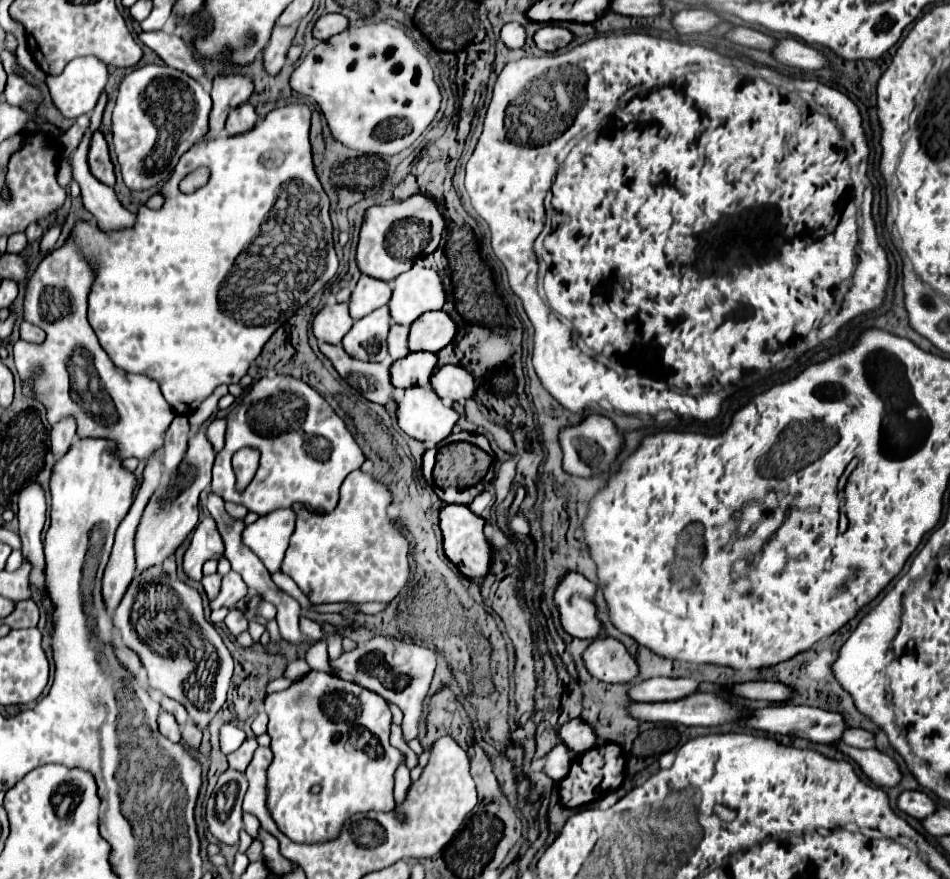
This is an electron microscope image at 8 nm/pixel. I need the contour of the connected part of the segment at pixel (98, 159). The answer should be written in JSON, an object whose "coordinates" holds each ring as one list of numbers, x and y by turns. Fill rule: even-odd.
{"coordinates":[[100,132,92,136,90,142,90,152,88,152,88,164,92,174,104,182,106,186,114,186,114,166,108,156,108,144]]}

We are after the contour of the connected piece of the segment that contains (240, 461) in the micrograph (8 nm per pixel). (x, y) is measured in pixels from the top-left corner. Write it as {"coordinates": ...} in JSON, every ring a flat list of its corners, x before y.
{"coordinates":[[242,448,232,457,232,466,236,475,236,488,244,490,253,479,258,468,260,453,253,448]]}

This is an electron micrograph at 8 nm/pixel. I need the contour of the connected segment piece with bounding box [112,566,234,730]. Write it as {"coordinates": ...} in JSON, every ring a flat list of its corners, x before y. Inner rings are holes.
{"coordinates":[[156,566,148,572,134,576,112,620,114,620,114,626,120,630,122,642,134,652,138,652,138,656,142,658,142,664,148,672,148,686,178,700,188,710,192,722,200,730,204,730,210,724,210,720,216,716,216,712,222,708,222,704,226,702,226,692,230,686,234,662,222,636,216,632,216,628,210,622,206,622,200,594,194,588,186,586,184,582,170,578,160,566]]}

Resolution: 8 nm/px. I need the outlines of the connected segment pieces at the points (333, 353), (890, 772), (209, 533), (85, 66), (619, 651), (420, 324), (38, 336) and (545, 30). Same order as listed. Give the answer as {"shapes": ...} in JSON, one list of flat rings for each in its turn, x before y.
{"shapes":[[[320,344,320,352,332,362,336,372,358,392,376,404,386,404,390,400,392,384,390,384,390,364,382,362,360,362,350,358,342,346,332,346,332,344]],[[842,740,832,742,832,746,846,754,850,760,854,760,860,770,878,786,896,786,900,782,900,772,898,766,892,758,888,758,886,754,868,748,868,750,860,750,860,748,852,748,852,746,844,746]],[[204,516,204,520,194,530,194,540,190,542,184,554,184,572,190,580,200,582,202,564,210,558,224,554,224,542,220,532,216,530,216,522,212,516]],[[92,56,76,58,72,62,68,62,68,66,64,68,62,74,46,78,46,84,50,88,50,96,52,96,54,106,60,110,60,114,64,118,72,118,72,120,76,120,82,114,92,112,92,108,96,106,96,100,102,94,106,82,108,82,106,64,100,62,98,58,92,58]],[[594,638,582,660,586,670,602,682,630,682,638,672,634,656,616,638]],[[438,310,438,312,424,312,420,320,414,320,410,326,408,348,410,352,440,352,448,346,456,336,456,324,452,318]],[[20,322,20,338,26,340,26,342,40,344,40,342,44,342,46,334,44,334,42,328,38,328,38,326,30,324,30,322]],[[546,24,542,26,536,34,534,34,534,44,544,50,544,52,554,52,564,48,568,42,572,40,572,34,566,28,554,26,554,24]]]}

